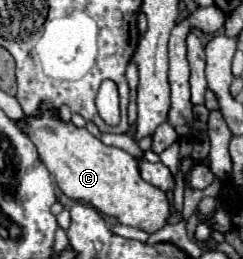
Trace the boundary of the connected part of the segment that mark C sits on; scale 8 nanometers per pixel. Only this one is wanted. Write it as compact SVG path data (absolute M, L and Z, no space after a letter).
M44 108L38 116L26 116L24 120L18 120L16 126L34 142L40 160L46 164L58 188L72 200L82 200L98 212L116 218L120 224L140 228L148 234L154 234L166 224L170 216L166 194L140 178L138 162L128 152L106 146L86 128L76 128L72 122L60 120L58 110L54 108Z

